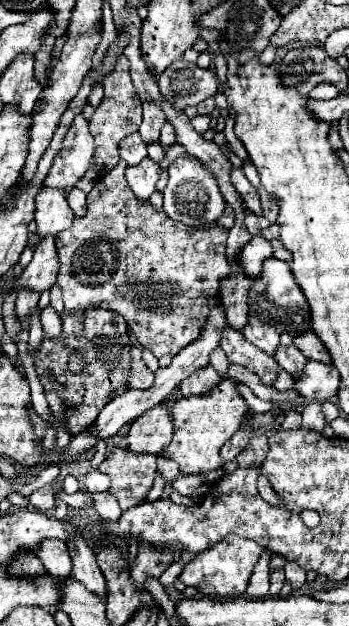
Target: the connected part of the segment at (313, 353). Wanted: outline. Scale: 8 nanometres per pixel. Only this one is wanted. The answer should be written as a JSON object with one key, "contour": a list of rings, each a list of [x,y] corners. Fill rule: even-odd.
{"contour":[[[312,330],[296,336],[294,338],[294,346],[298,350],[302,350],[308,360],[318,360],[318,362],[328,362],[328,364],[332,362],[332,358],[328,356],[328,350],[324,348],[322,340]]]}

